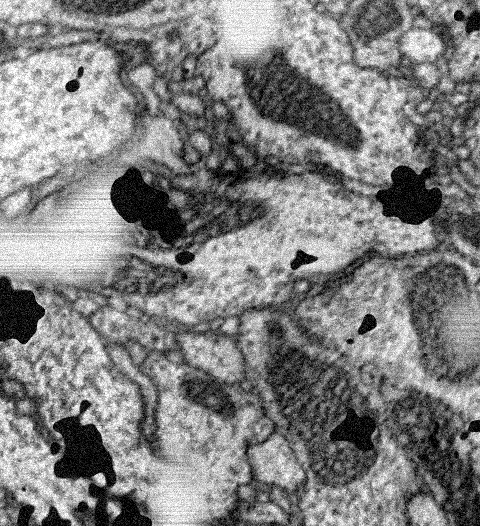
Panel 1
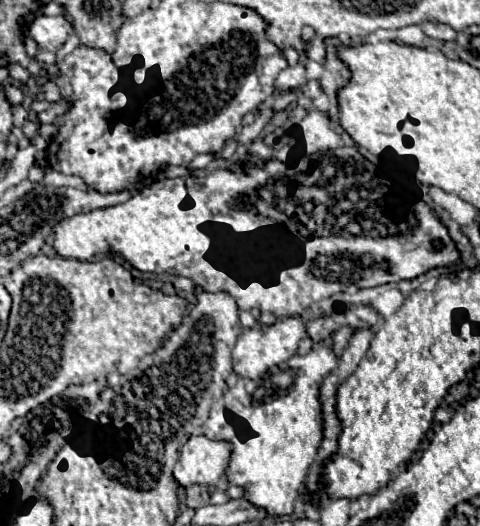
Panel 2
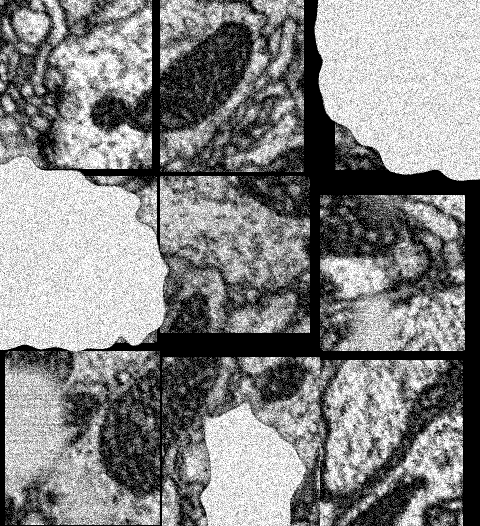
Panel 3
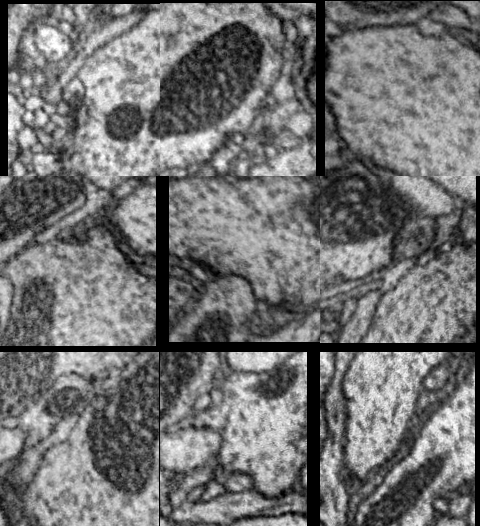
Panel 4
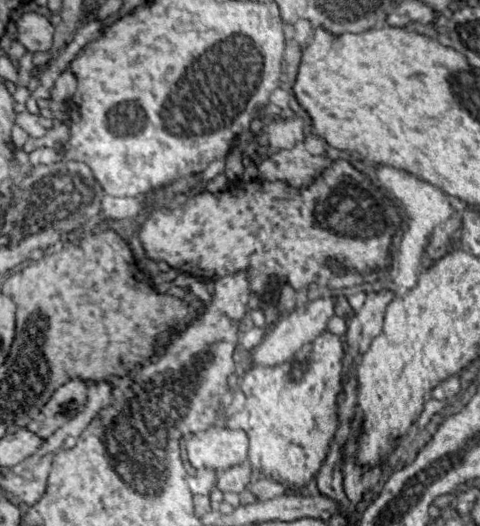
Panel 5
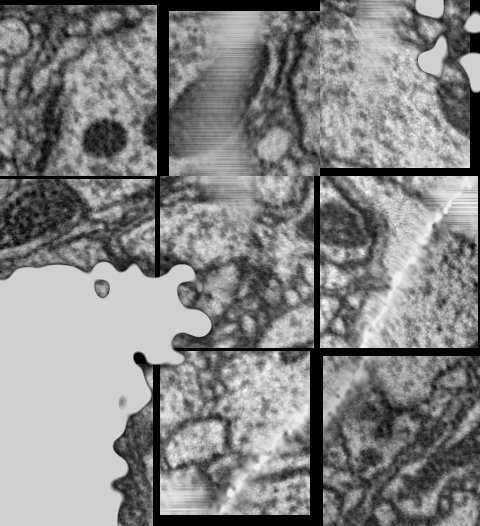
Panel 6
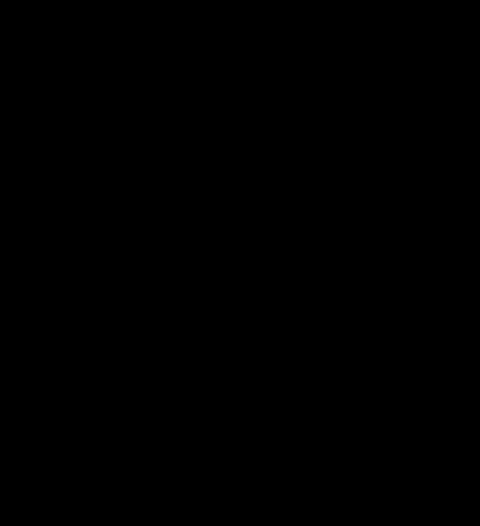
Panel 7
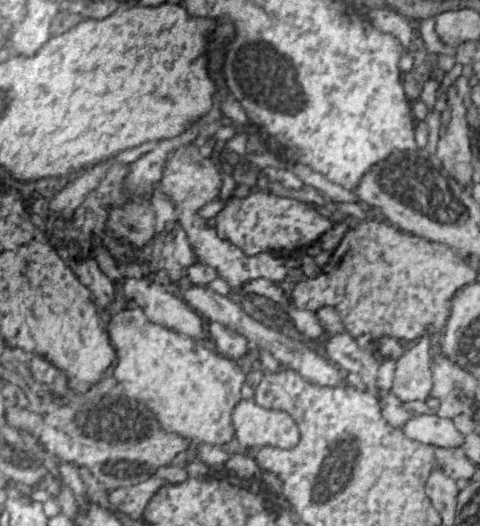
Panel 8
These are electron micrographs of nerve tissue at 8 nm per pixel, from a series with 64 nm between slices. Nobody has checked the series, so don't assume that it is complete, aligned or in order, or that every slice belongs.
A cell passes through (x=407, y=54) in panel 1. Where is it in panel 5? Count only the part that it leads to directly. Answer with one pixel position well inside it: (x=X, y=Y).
(x=36, y=33)

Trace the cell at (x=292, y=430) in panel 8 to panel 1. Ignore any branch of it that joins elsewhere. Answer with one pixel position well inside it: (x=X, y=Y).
(x=271, y=462)

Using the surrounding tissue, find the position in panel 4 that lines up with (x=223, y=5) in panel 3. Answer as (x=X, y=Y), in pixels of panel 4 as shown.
(x=225, y=9)

